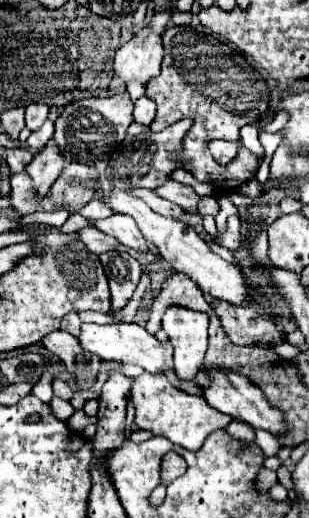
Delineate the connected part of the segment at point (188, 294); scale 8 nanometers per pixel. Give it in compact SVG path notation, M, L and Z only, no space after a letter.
M174 272L172 276L166 278L162 284L162 292L154 300L154 306L150 310L150 320L146 324L146 330L150 334L156 334L160 328L162 314L170 304L178 304L190 310L200 310L209 315L215 314L212 306L205 300L202 290L198 284L194 284L188 276L182 276L182 272Z

